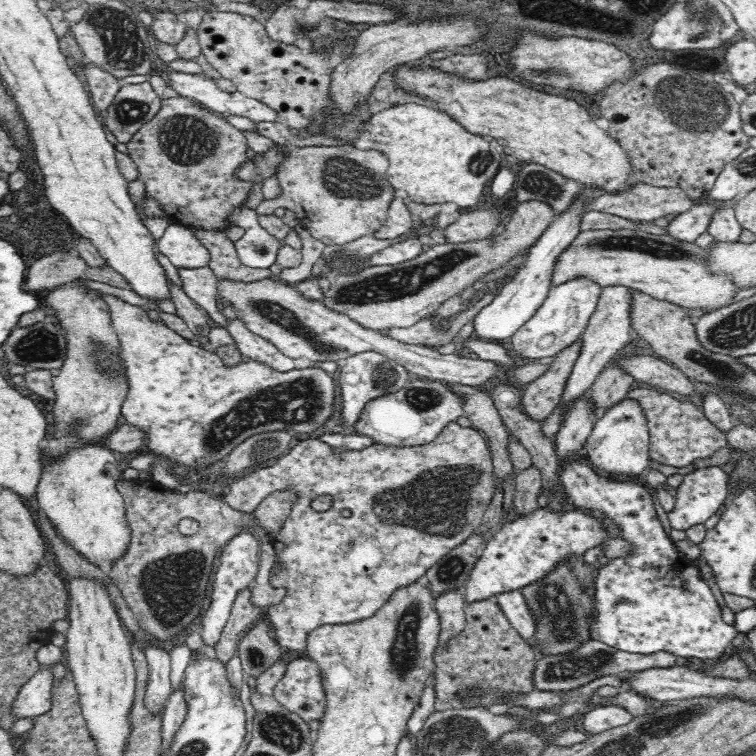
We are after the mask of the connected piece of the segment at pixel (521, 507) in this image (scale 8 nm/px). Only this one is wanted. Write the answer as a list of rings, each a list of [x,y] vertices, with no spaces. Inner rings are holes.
[[[532,464],[517,472],[514,505],[520,516],[528,516],[530,512],[540,509],[537,498],[540,491],[542,491],[540,467]]]

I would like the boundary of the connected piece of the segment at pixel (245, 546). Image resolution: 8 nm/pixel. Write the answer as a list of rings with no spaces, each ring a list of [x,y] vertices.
[[[240,529],[234,537],[226,541],[218,550],[220,566],[216,568],[214,580],[212,580],[212,592],[210,592],[210,605],[200,617],[200,638],[202,644],[215,649],[220,640],[222,630],[232,614],[232,606],[236,602],[238,592],[252,585],[255,580],[260,559],[258,559],[258,539],[246,529]]]

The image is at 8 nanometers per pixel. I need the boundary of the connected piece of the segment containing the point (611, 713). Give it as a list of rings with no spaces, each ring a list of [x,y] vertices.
[[[598,706],[587,709],[582,720],[582,728],[589,736],[624,726],[633,716],[623,707]]]

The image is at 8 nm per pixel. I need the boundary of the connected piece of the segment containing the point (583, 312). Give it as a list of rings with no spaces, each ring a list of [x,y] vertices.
[[[584,275],[554,285],[536,314],[513,334],[514,350],[523,357],[546,358],[546,356],[554,356],[560,350],[565,349],[583,334],[589,318],[595,311],[601,290],[602,286]]]

